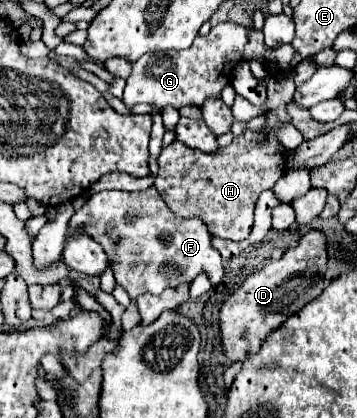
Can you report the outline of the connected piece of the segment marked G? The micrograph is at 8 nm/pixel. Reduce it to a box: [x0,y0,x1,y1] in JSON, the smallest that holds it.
[123,22,247,108]

